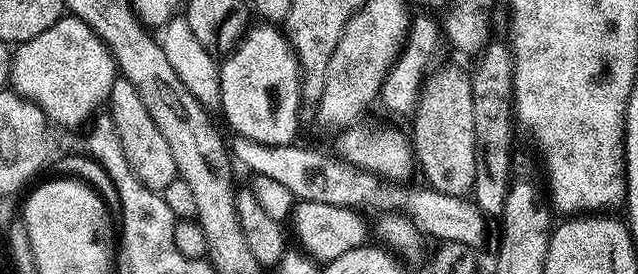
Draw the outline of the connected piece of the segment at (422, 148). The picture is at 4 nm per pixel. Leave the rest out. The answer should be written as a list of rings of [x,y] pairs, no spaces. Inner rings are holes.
[[[469,86],[468,89],[458,90],[458,92],[428,92],[423,89],[412,120],[414,120],[413,157],[420,167],[421,177],[424,179],[430,174],[426,182],[434,178],[433,184],[429,186],[433,190],[442,186],[442,192],[444,190],[465,190],[470,194],[470,191],[466,189],[466,186],[469,186],[472,191],[474,188],[470,182],[470,162],[476,164],[478,159],[476,156],[476,124],[472,124],[472,88]]]

